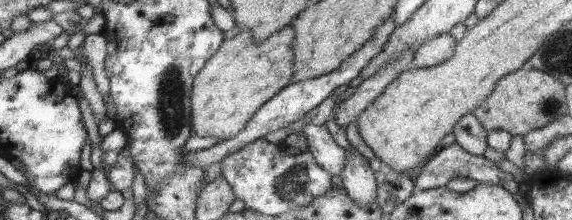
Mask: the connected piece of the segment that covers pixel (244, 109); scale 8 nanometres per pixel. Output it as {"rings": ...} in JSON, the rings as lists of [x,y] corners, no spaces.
{"rings":[[[288,25],[260,44],[252,38],[252,32],[241,30],[234,38],[226,39],[196,74],[190,92],[190,123],[194,134],[222,140],[236,136],[265,102],[292,83],[294,28]]]}

